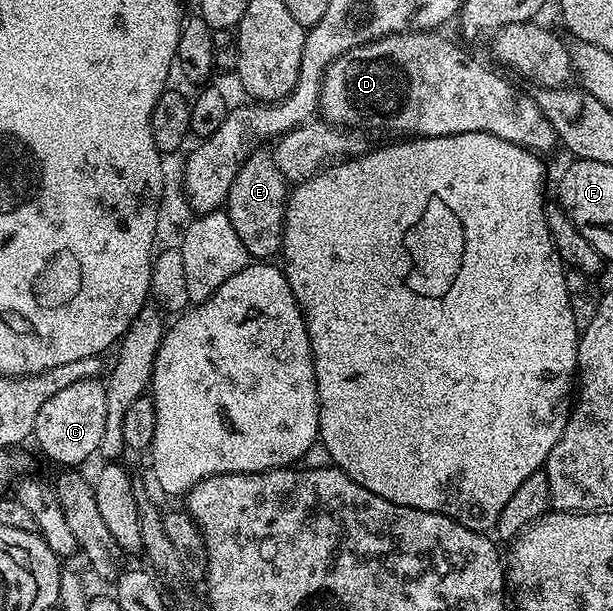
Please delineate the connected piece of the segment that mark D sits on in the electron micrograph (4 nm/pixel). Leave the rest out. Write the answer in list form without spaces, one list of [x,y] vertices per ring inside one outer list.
[[[413,30],[408,32],[393,32],[393,34],[391,34],[390,36],[382,36],[378,40],[369,40],[367,44],[358,44],[352,50],[348,50],[344,54],[340,54],[340,58],[336,58],[335,60],[333,60],[330,65],[326,67],[326,71],[322,73],[322,89],[320,90],[320,98],[318,99],[318,107],[320,109],[321,115],[333,125],[339,125],[344,128],[353,128],[355,130],[367,130],[366,128],[371,128],[371,130],[374,132],[406,132],[402,134],[413,134],[415,137],[418,138],[421,138],[423,136],[455,136],[456,134],[464,134],[465,132],[483,132],[484,134],[492,134],[496,138],[500,138],[501,140],[507,140],[508,142],[512,142],[516,146],[520,146],[521,148],[527,148],[530,152],[537,152],[539,154],[547,154],[546,152],[552,151],[554,147],[556,149],[559,147],[560,141],[558,135],[554,132],[554,127],[552,127],[551,124],[548,122],[548,118],[540,110],[540,106],[538,105],[538,103],[536,103],[536,101],[534,101],[533,95],[531,95],[529,91],[526,93],[521,92],[521,90],[518,88],[513,88],[513,86],[510,85],[504,77],[497,76],[497,74],[494,72],[489,72],[489,70],[486,69],[480,61],[473,60],[473,58],[470,56],[465,56],[465,54],[462,53],[461,50],[458,49],[452,41],[445,40],[444,37],[438,35],[442,34],[435,34],[433,31],[430,30],[424,32],[416,32]]]

